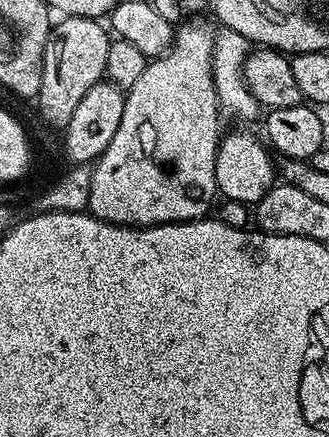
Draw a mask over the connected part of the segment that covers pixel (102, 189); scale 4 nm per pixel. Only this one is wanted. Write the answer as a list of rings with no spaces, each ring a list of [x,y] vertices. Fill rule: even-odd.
[[[182,22],[177,25],[174,34],[174,46],[166,53],[165,56],[159,56],[151,59],[146,65],[144,74],[140,74],[140,79],[136,81],[136,86],[132,86],[125,93],[126,101],[124,102],[124,114],[120,114],[120,126],[116,126],[116,135],[112,138],[112,142],[108,142],[108,146],[104,150],[104,154],[99,156],[96,163],[93,165],[90,173],[90,203],[88,205],[89,215],[95,216],[97,220],[104,220],[108,224],[125,224],[139,228],[153,228],[155,224],[182,224],[185,220],[200,220],[207,215],[206,212],[214,204],[214,196],[219,195],[218,187],[216,186],[216,154],[218,153],[218,141],[220,139],[220,131],[218,132],[218,112],[220,113],[220,105],[218,103],[218,95],[214,89],[214,32],[206,24],[186,24]]]

